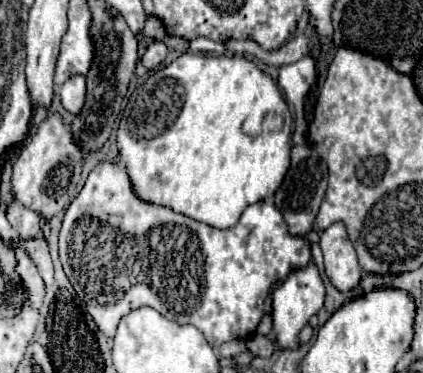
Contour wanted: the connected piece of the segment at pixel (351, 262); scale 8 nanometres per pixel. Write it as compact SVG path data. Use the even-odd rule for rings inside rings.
M334 222L330 228L322 232L320 248L324 252L324 268L330 282L340 292L356 288L360 282L362 270L344 222Z

